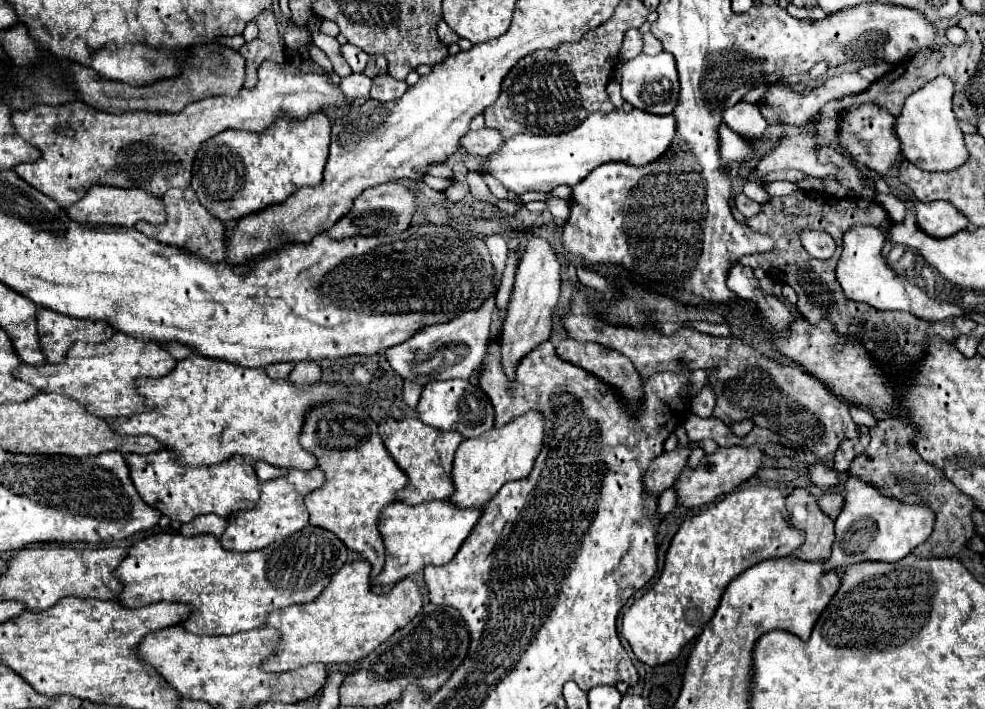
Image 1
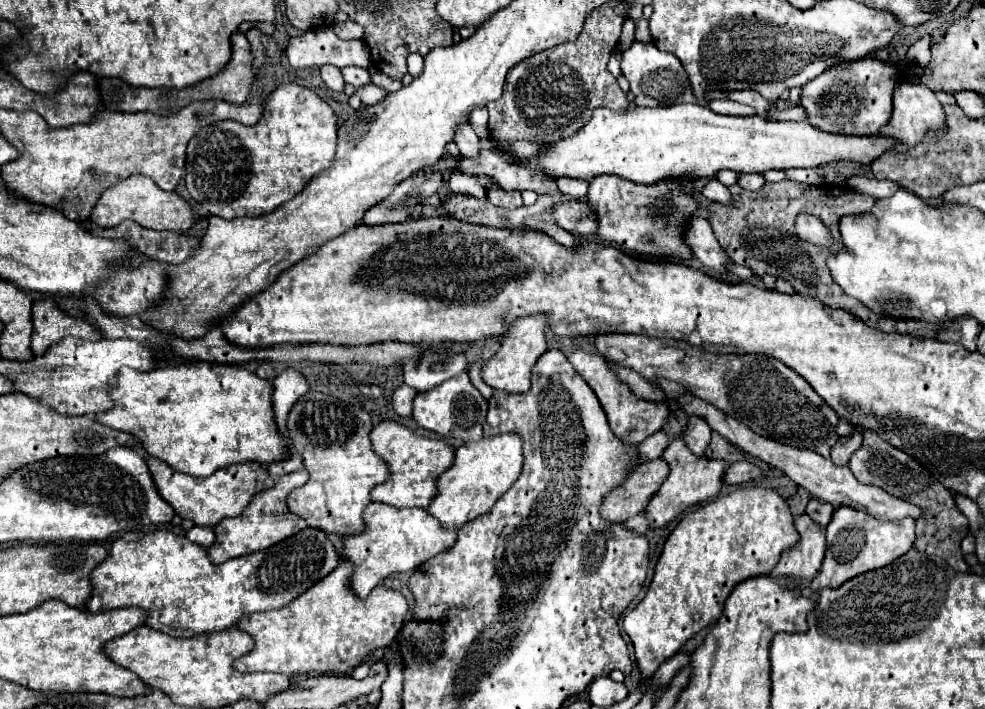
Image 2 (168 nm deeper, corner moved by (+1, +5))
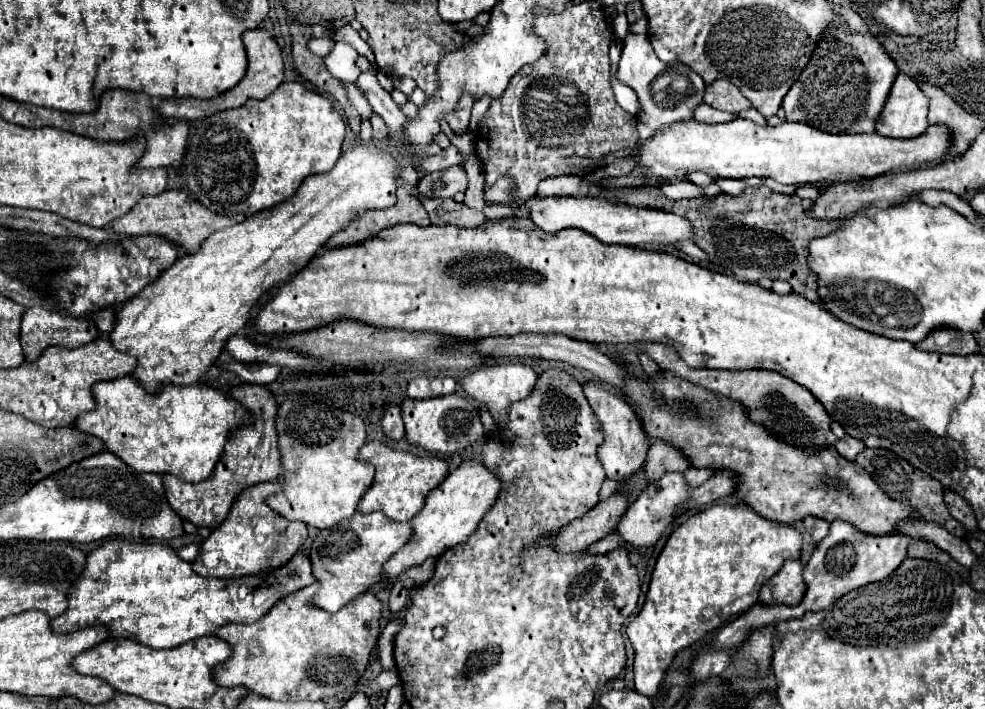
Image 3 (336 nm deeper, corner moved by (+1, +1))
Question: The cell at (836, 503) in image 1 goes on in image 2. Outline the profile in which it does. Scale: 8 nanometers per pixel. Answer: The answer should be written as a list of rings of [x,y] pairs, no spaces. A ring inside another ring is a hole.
[[[810,498],[808,506],[806,506],[806,514],[808,514],[816,524],[820,524],[820,526],[826,526],[826,524],[830,522],[832,512],[834,512],[832,504],[820,502],[818,498]]]

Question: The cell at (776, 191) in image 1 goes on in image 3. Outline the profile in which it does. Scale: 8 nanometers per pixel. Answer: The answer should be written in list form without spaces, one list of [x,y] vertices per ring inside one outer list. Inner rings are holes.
[[[716,180],[716,184],[722,188],[722,192],[726,192],[730,196],[738,196],[746,188],[744,180]]]

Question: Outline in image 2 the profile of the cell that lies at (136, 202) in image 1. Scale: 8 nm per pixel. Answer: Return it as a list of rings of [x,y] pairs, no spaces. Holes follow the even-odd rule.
[[[130,176],[128,180],[108,188],[108,192],[100,196],[96,208],[92,210],[90,220],[100,224],[102,228],[112,228],[124,220],[132,220],[142,228],[150,228],[150,230],[188,232],[196,222],[202,220],[202,216],[194,212],[190,202],[182,198],[178,192],[166,192],[162,188],[156,188],[156,184],[148,180],[148,176]]]

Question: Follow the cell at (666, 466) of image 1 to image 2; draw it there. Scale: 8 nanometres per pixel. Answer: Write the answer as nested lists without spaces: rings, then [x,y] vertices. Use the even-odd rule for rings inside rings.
[[[662,458],[636,466],[626,476],[622,486],[614,488],[602,498],[600,516],[608,522],[626,522],[628,518],[640,514],[648,500],[664,482],[666,474],[668,464],[664,464]]]

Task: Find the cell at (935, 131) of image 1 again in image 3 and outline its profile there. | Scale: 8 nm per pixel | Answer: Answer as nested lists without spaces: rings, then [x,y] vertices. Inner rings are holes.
[[[900,72],[888,94],[884,110],[876,122],[876,132],[880,136],[890,136],[890,138],[916,138],[916,136],[924,134],[928,128],[926,116],[928,116],[928,96],[924,96],[924,92],[920,90],[920,86],[914,78]]]

